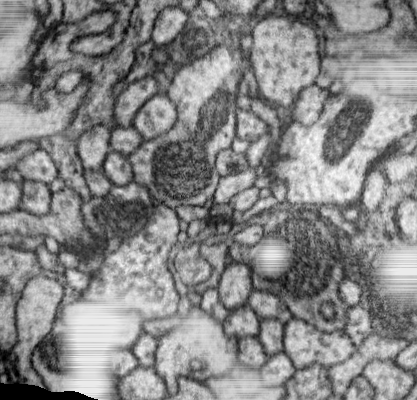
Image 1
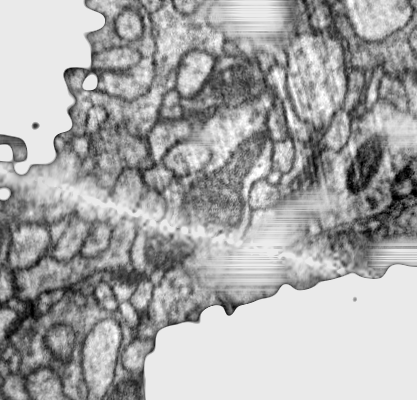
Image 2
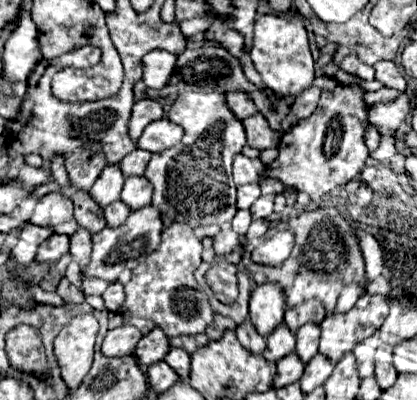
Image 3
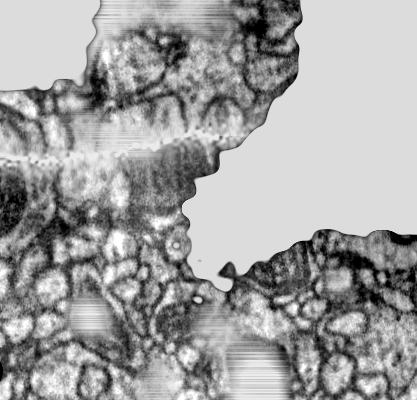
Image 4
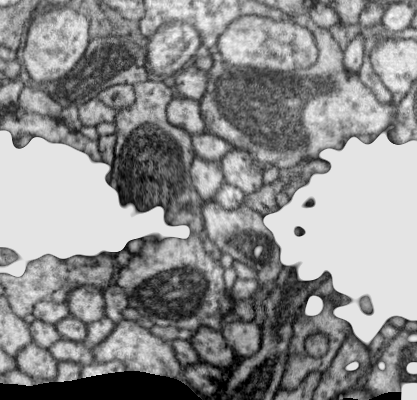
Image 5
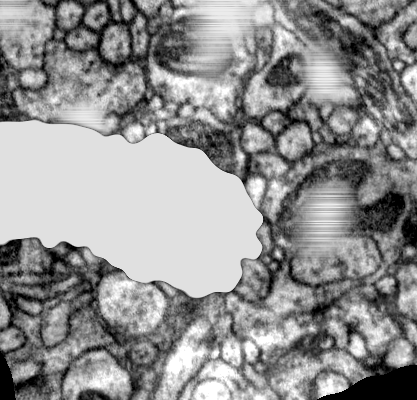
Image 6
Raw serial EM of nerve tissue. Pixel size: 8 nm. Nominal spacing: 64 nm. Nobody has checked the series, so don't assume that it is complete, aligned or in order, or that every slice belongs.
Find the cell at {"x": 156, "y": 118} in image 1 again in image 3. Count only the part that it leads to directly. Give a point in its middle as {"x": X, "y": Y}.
{"x": 164, "y": 133}

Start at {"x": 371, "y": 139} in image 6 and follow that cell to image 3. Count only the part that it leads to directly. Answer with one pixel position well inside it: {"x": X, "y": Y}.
{"x": 51, "y": 210}

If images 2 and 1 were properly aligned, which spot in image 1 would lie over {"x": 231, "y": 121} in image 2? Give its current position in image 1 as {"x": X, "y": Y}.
{"x": 195, "y": 82}

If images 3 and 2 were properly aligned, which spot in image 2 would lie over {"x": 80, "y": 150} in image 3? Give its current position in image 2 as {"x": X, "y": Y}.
{"x": 103, "y": 149}

